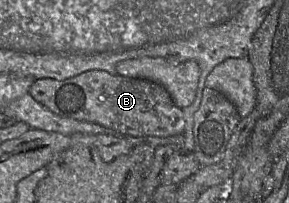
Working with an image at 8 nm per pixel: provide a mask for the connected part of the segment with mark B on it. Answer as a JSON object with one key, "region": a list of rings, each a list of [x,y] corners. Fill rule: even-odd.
{"region":[[[90,70],[66,80],[39,79],[30,87],[29,93],[36,101],[58,116],[96,123],[117,131],[121,136],[170,137],[183,135],[185,131],[182,109],[175,105],[162,85],[145,79],[111,75],[104,70]]]}

